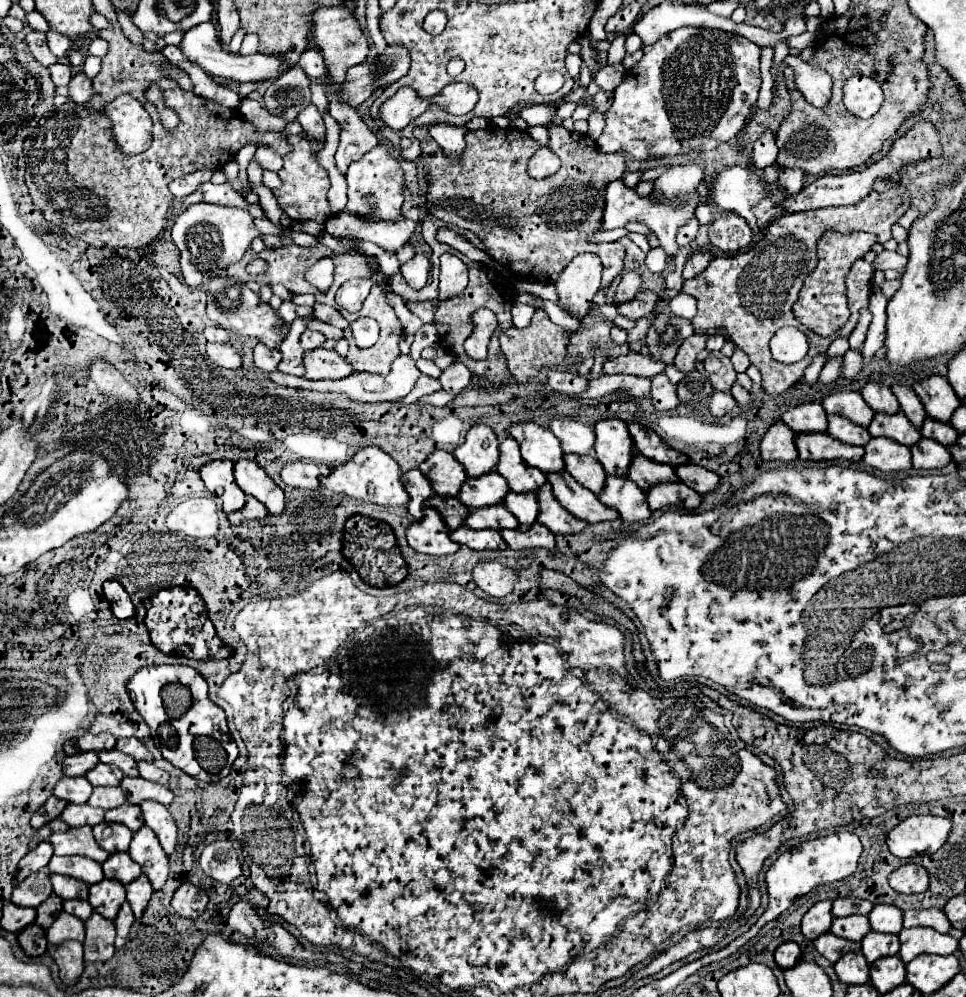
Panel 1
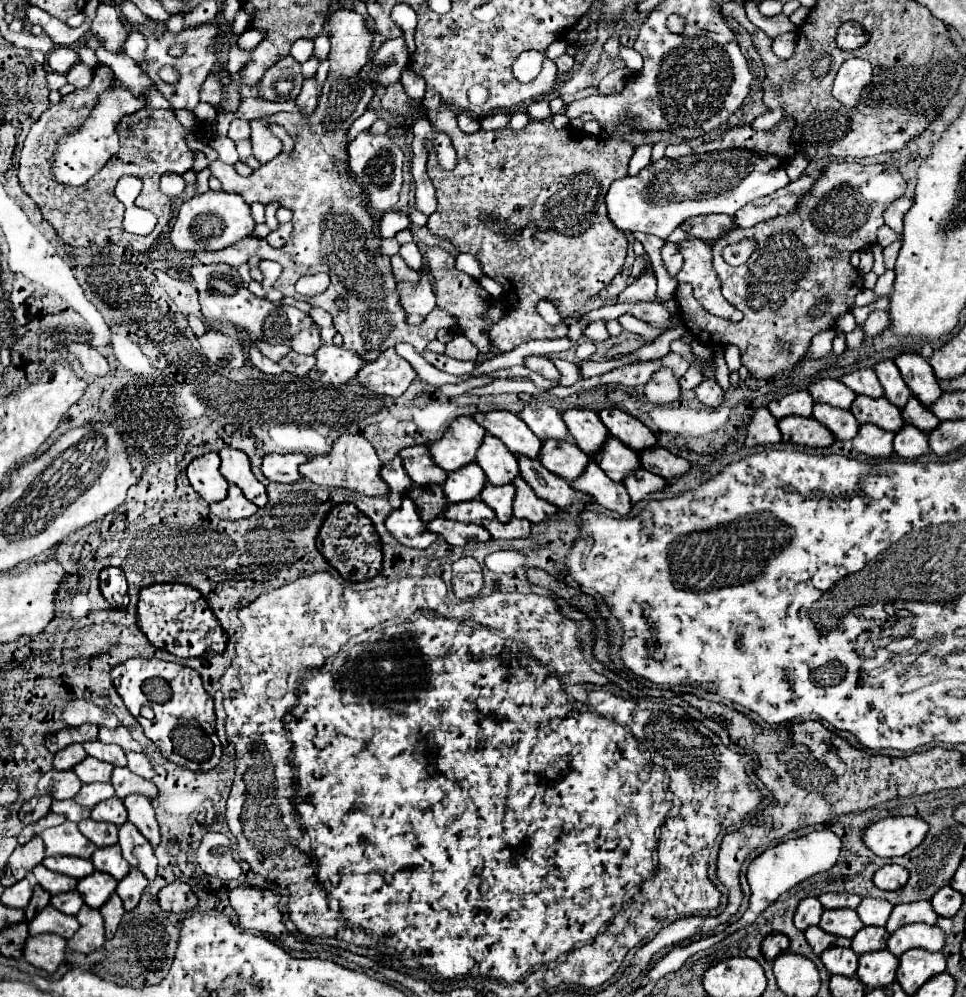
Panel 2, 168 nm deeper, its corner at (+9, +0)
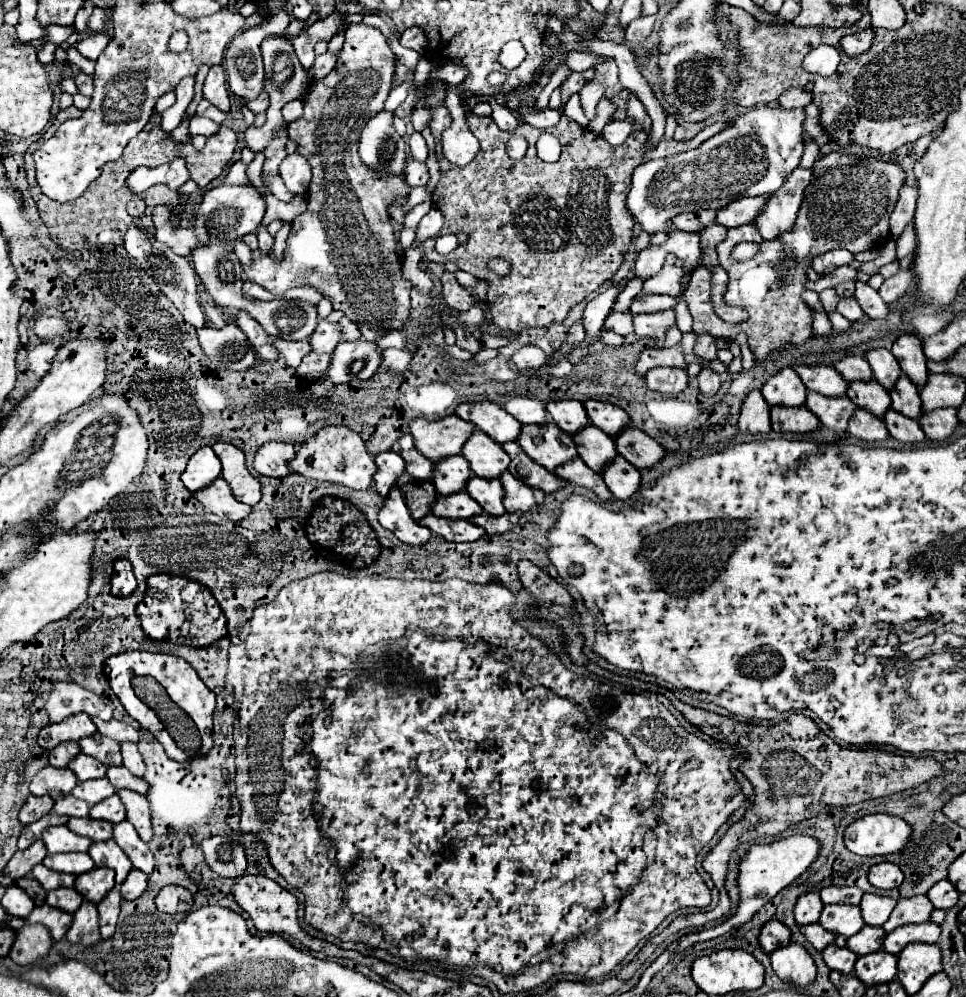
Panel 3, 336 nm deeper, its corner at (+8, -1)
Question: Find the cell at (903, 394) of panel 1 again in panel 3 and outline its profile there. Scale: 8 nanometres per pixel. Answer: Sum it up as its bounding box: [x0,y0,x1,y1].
[865,348,901,390]

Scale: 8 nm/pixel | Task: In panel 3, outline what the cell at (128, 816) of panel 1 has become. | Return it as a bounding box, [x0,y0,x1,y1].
[89,794,125,824]

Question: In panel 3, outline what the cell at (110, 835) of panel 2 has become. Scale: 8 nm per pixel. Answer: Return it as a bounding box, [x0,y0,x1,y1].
[67,818,113,842]

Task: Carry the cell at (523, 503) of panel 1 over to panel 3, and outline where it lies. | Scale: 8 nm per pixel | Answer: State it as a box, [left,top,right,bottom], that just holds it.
[465,476,505,516]

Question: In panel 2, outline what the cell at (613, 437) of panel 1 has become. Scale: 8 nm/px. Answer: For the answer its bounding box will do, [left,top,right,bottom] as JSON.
[562,409,608,457]

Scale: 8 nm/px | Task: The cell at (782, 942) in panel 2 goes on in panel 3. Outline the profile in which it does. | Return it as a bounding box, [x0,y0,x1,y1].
[759,920,791,954]

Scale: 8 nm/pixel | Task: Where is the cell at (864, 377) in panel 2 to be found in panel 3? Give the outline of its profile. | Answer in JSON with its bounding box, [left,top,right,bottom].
[833,356,873,382]

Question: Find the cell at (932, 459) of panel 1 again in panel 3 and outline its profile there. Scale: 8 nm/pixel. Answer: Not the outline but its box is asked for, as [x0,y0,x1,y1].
[885,408,925,442]

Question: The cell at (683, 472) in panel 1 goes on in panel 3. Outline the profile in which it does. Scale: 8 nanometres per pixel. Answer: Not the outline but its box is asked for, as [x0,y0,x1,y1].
[615,426,665,468]

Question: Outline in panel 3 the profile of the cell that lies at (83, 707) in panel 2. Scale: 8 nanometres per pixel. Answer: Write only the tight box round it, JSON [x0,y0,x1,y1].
[45,682,105,722]

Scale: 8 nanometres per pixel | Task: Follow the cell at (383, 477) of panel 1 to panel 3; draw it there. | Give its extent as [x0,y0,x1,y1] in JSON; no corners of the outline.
[289,426,377,490]

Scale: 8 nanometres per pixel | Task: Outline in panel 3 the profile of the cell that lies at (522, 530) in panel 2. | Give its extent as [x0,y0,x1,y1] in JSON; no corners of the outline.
[469,514,511,534]

